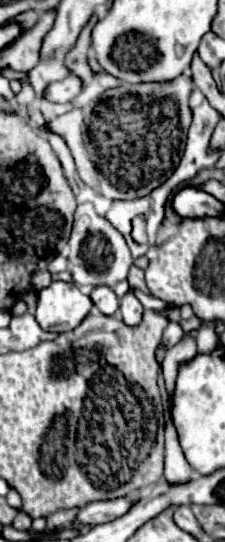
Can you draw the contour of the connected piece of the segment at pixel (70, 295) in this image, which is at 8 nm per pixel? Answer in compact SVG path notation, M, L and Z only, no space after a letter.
M52 281L50 287L38 291L36 321L46 331L64 333L76 329L92 309L92 299L74 283Z

